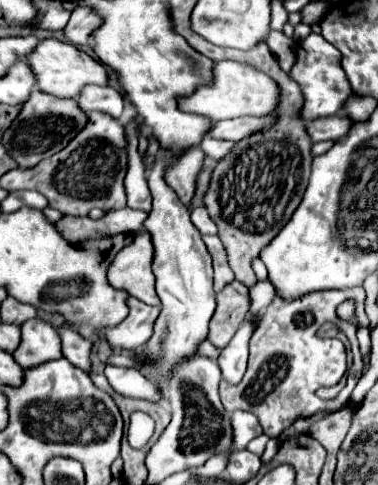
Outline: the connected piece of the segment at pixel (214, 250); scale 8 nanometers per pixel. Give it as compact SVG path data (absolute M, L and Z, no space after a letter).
M203 235L203 241L213 257L213 269L215 269L215 283L213 283L213 289L215 293L219 293L227 283L231 283L235 277L233 277L233 271L229 269L229 263L227 263L227 253L221 245L221 241L215 237L215 235Z

